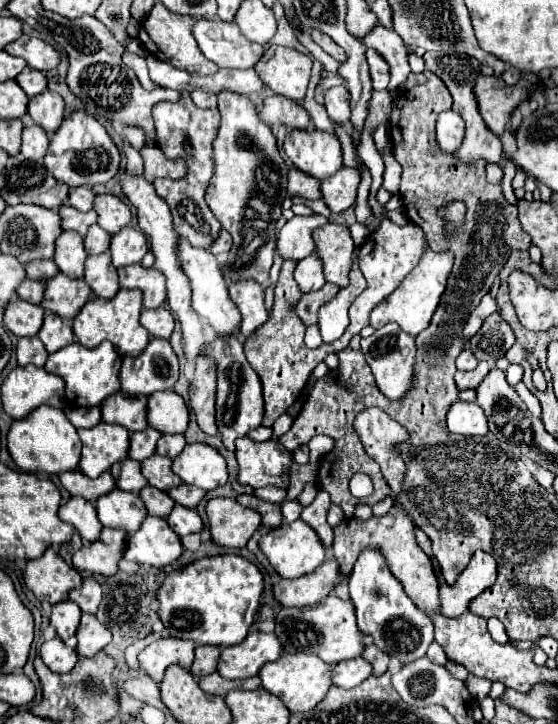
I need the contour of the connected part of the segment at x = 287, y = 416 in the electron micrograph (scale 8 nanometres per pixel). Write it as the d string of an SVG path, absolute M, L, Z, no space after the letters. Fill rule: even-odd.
M285 412L285 414L281 414L277 420L275 420L275 424L273 424L273 438L279 438L281 434L285 434L289 428L291 428L291 424L293 424L293 420L295 420L295 416L291 414L291 412Z

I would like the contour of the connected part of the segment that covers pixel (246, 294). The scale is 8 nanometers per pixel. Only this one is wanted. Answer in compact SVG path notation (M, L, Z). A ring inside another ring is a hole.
M237 280L229 286L229 294L233 298L235 304L239 304L241 310L241 334L247 338L251 332L255 332L261 322L267 322L269 314L265 310L265 290L261 284L253 282L253 280Z

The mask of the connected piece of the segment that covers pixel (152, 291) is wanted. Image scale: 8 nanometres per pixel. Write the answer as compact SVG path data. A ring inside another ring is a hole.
M131 264L119 268L117 272L121 288L139 288L143 292L145 308L159 308L165 304L167 298L165 278L155 268L143 268L141 264Z

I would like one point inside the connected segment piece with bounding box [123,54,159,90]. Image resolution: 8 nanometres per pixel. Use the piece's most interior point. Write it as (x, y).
(138, 66)

